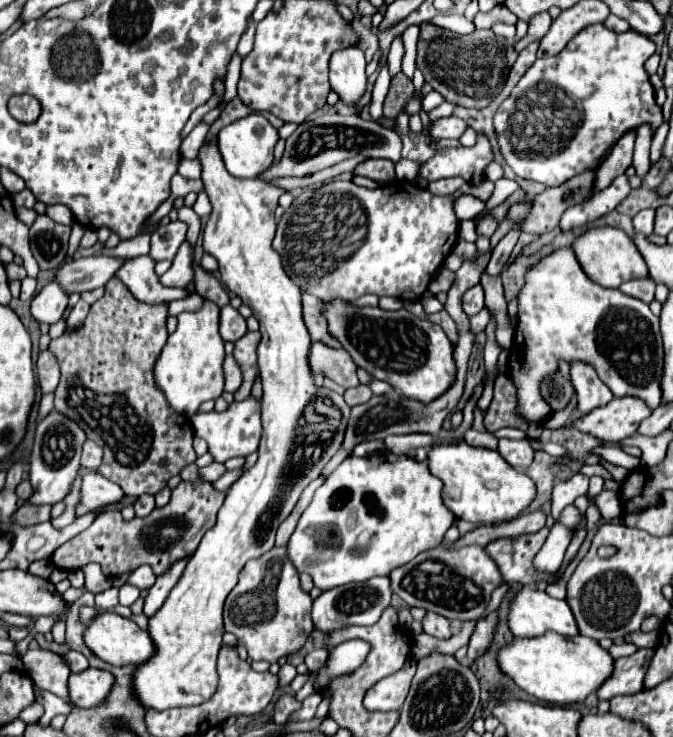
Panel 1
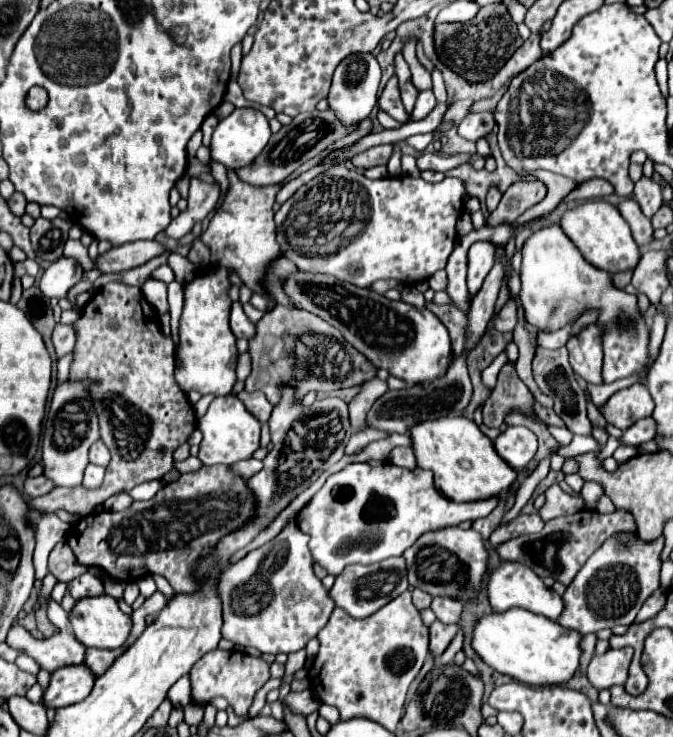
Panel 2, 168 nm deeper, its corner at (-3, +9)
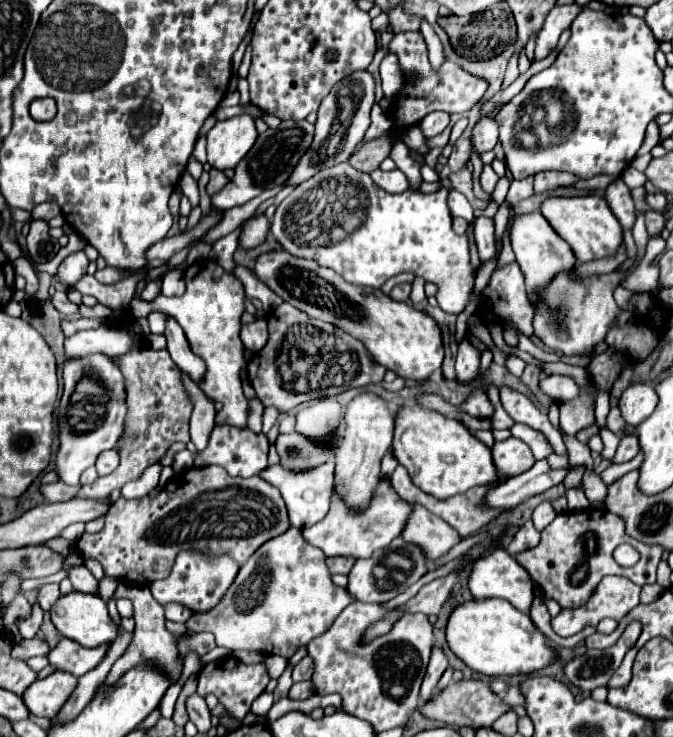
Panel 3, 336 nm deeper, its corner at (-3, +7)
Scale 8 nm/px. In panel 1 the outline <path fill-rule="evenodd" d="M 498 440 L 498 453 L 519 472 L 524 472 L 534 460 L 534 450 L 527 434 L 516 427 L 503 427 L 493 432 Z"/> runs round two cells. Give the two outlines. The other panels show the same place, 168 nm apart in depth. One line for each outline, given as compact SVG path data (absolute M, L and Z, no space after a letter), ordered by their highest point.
M503 427L493 432L495 438L498 439L524 439L527 438L527 434L524 431L517 429L516 427Z
M528 438L498 439L498 453L519 472L524 472L534 460L534 450Z

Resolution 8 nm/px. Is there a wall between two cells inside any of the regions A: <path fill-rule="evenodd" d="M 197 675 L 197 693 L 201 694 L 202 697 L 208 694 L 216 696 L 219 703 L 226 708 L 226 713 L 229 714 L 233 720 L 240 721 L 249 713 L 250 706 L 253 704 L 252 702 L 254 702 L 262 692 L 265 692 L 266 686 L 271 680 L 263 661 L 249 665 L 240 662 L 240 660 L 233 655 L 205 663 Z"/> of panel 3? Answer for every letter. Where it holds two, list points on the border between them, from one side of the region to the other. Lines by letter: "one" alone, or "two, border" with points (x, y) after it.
A: one

